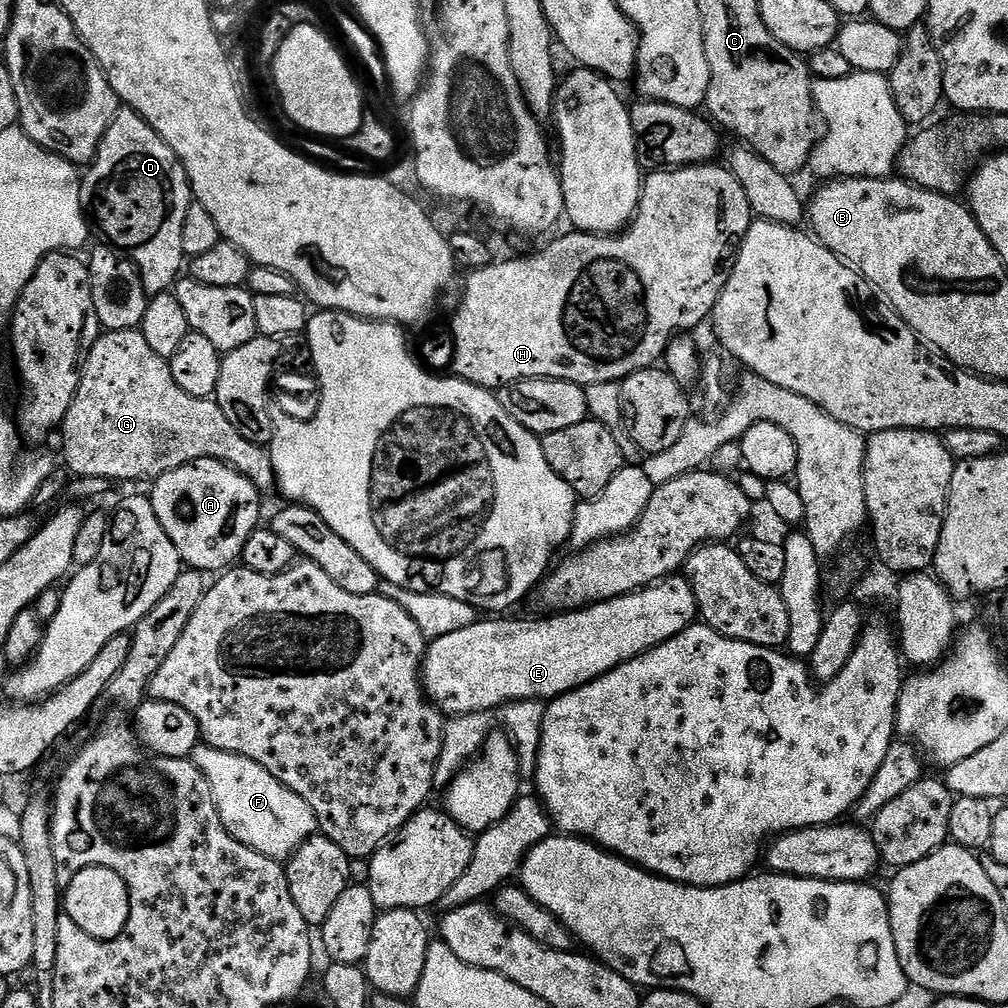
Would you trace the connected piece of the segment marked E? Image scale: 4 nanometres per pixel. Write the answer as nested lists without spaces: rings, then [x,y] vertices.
[[[677,574],[668,576],[658,584],[651,584],[649,588],[641,588],[638,592],[632,592],[628,596],[619,596],[603,600],[597,604],[589,604],[586,608],[575,610],[564,610],[559,614],[548,614],[545,620],[504,620],[508,618],[480,618],[475,624],[466,626],[466,630],[458,630],[455,634],[446,634],[446,638],[438,638],[427,645],[424,653],[424,666],[422,669],[422,679],[424,690],[429,700],[449,717],[465,716],[471,712],[491,713],[492,708],[503,709],[509,704],[514,704],[522,700],[539,700],[541,702],[551,702],[557,696],[565,696],[568,692],[573,692],[575,688],[581,688],[583,684],[588,684],[591,680],[596,680],[602,674],[630,662],[634,657],[640,656],[646,650],[654,650],[654,646],[662,646],[670,638],[682,634],[692,624],[697,623],[698,613],[696,611],[696,599],[694,590],[690,582],[683,575]]]

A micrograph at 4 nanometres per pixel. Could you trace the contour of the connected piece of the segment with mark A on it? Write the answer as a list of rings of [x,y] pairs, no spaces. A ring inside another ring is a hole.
[[[202,458],[186,466],[178,466],[178,470],[170,470],[159,476],[151,488],[150,499],[154,506],[154,514],[158,514],[158,522],[162,522],[162,530],[166,530],[170,542],[174,542],[181,561],[192,570],[199,570],[205,574],[220,574],[231,569],[243,557],[250,534],[255,532],[261,523],[262,494],[254,486],[254,482],[250,482],[250,478],[220,460]]]

